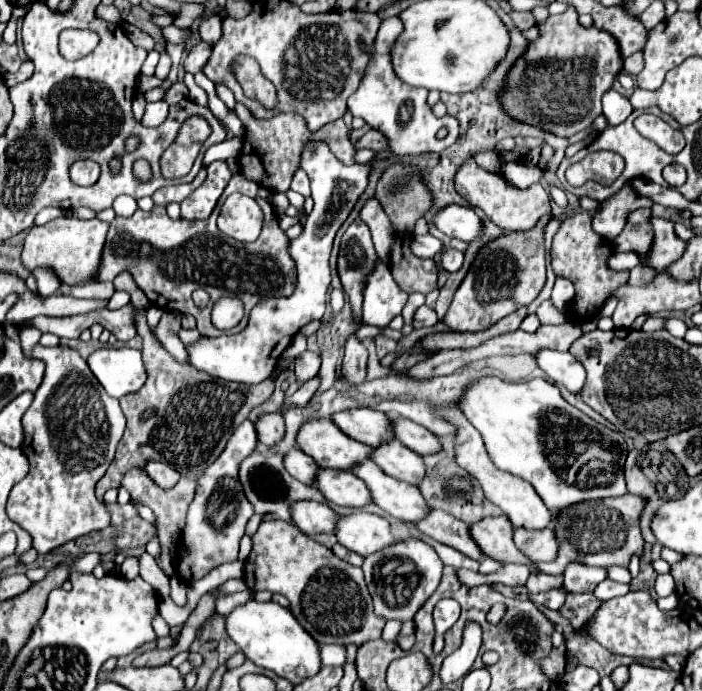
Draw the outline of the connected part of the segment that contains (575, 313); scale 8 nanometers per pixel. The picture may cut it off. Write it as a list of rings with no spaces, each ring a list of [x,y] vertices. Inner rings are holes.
[[[585,212],[573,214],[571,218],[565,218],[553,236],[553,246],[551,246],[551,266],[557,276],[569,278],[571,282],[577,284],[577,296],[571,306],[571,316],[577,322],[583,322],[591,318],[609,298],[609,294],[625,284],[629,280],[629,272],[615,272],[607,268],[607,258],[613,254],[611,242],[605,238],[599,238],[591,230],[591,216]]]

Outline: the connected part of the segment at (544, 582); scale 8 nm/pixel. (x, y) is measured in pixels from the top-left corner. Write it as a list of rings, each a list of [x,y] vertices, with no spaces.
[[[531,574],[527,580],[527,590],[529,592],[539,592],[539,590],[551,590],[563,584],[563,576],[545,576],[545,574]]]

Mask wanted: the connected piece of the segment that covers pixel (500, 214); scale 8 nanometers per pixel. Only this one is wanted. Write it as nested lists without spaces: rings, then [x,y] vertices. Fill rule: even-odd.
[[[467,158],[463,162],[463,166],[457,170],[455,174],[455,190],[471,204],[471,206],[479,206],[487,218],[497,224],[499,228],[513,232],[513,230],[529,230],[531,226],[535,226],[535,222],[539,222],[541,216],[551,214],[551,206],[549,206],[549,192],[541,186],[541,184],[533,184],[525,190],[511,186],[501,172],[489,172],[483,170],[473,158]]]

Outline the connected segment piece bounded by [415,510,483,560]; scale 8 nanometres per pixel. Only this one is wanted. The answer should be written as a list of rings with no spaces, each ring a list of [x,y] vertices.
[[[429,510],[429,514],[423,520],[415,522],[415,528],[431,536],[433,540],[459,550],[469,558],[483,560],[479,548],[475,546],[475,542],[471,542],[471,536],[467,534],[469,526],[465,522],[459,522],[455,516],[447,514],[445,510]]]

